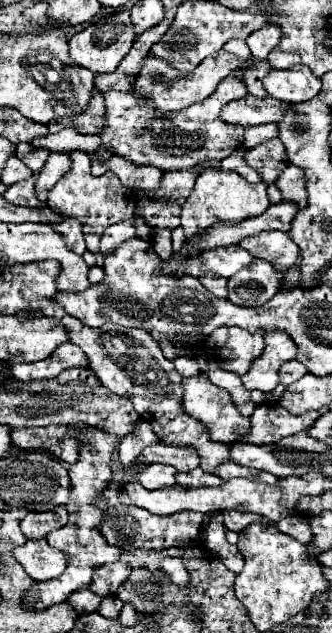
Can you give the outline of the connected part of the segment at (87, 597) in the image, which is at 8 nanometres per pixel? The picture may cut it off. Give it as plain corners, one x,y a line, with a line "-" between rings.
76,590
74,594
68,596
66,602
68,602
70,606
74,606
74,610
76,610
78,614
88,614
88,612
98,610
100,600
102,600
102,598
98,598
92,590

